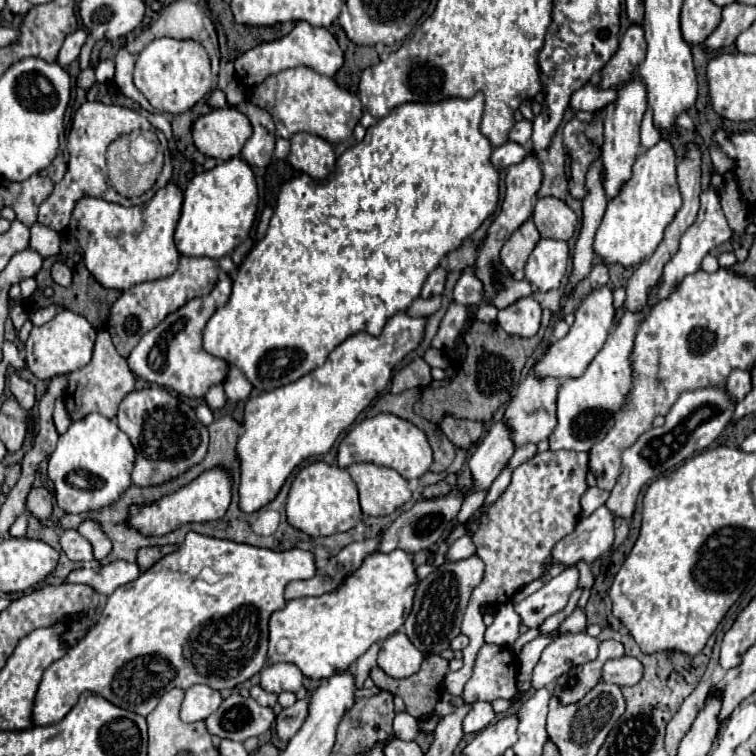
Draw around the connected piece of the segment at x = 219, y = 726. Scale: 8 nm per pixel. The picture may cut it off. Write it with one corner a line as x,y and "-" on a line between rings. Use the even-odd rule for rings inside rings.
235,693
223,699
219,709
205,719
205,725
211,735
231,741
245,741
253,735
265,733
273,721
273,709
261,707
251,697
241,697

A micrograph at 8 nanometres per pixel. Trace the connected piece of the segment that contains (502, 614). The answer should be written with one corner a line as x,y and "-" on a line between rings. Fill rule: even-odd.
503,603
499,613
495,615
495,621
485,631
485,643
499,645
499,647
511,647
519,637
519,617
511,603

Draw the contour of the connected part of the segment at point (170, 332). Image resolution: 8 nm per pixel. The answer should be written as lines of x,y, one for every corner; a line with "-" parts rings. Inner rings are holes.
229,277
223,281
217,281
217,285
213,287
209,295
189,301
187,305
183,305
181,309
165,317
161,325
145,333
127,359
129,369
137,377
149,383
155,383
165,389
173,389
179,395
185,395
191,399
199,399
209,391
209,387
223,383
231,365
225,359
219,359
203,349
203,329
207,321
211,319
211,315
229,301
231,285
233,281

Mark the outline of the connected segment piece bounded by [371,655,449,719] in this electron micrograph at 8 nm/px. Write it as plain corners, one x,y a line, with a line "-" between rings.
429,655
425,657
421,669
409,677
409,679
393,679
381,673
381,669
371,671
371,679
377,687
399,695
405,705
409,705
409,713
415,719
425,717
429,711
435,709
435,703
439,701
441,695
441,681
445,673
449,671
449,661
439,657
439,655

